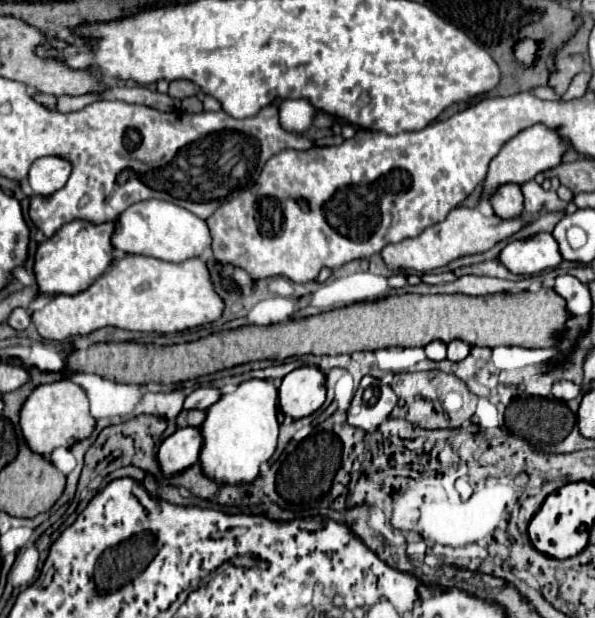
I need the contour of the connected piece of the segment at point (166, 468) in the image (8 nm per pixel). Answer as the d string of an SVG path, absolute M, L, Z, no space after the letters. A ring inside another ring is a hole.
M182 427L162 441L158 449L158 461L166 477L192 467L200 457L200 447L204 439L200 427Z

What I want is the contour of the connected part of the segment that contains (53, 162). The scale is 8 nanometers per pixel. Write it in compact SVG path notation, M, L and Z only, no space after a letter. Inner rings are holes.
M40 157L28 173L28 183L36 195L52 195L62 189L72 173L72 165L64 157Z

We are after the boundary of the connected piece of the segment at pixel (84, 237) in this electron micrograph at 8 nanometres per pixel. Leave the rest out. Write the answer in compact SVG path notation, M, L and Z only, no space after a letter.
M72 221L66 223L54 237L46 239L34 255L34 275L36 275L36 285L40 295L78 295L80 291L86 291L106 269L112 265L112 243L110 235L114 231L114 223L102 223L102 225L92 225L88 221Z

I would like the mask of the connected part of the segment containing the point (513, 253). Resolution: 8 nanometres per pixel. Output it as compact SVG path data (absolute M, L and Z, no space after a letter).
M538 233L522 241L510 241L500 251L500 261L516 275L536 275L560 265L562 255L550 233Z

